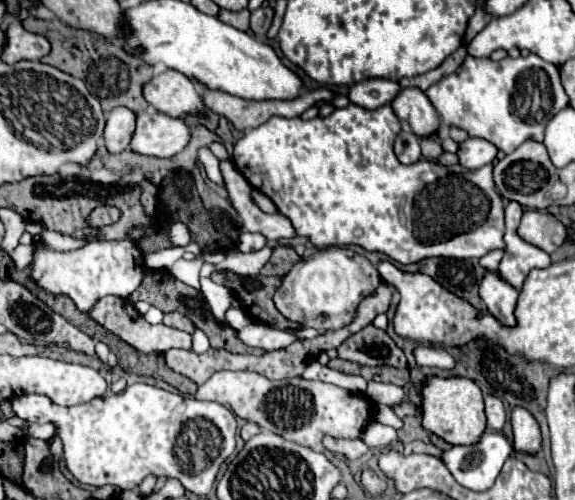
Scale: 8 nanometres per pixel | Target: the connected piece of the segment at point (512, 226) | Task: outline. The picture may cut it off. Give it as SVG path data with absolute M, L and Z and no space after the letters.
M510 201L506 205L506 233L504 233L504 257L500 261L498 271L502 273L502 277L506 277L506 281L510 281L510 285L514 285L516 289L522 287L522 281L526 279L526 273L534 267L546 267L552 263L550 255L530 243L526 243L520 235L518 235L518 225L522 219L524 209L516 203Z

